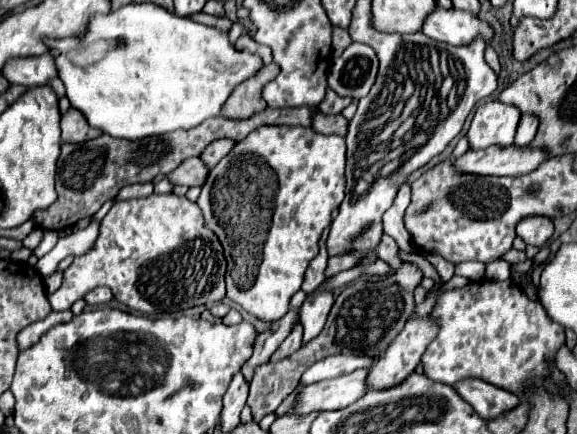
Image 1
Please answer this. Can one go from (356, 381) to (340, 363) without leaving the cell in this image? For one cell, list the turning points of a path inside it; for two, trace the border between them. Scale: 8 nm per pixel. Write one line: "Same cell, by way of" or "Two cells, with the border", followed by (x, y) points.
Two cells, with the border (299, 390), (310, 387), (311, 384), (322, 383), (323, 380), (335, 379), (336, 377), (343, 376), (343, 374), (354, 372), (359, 368), (370, 368)

